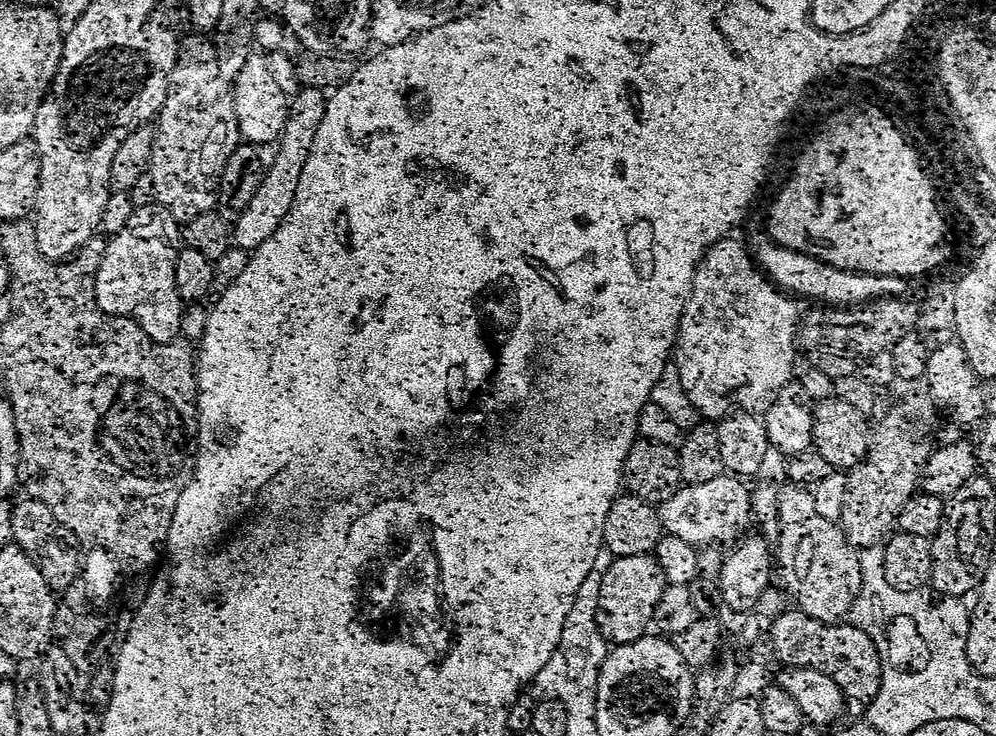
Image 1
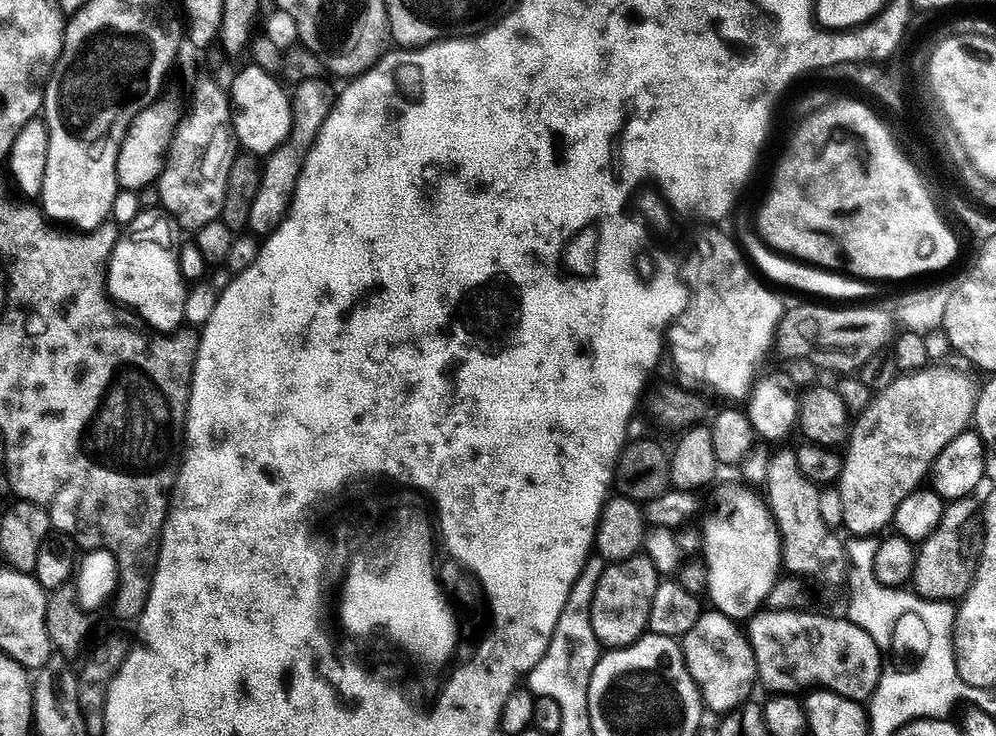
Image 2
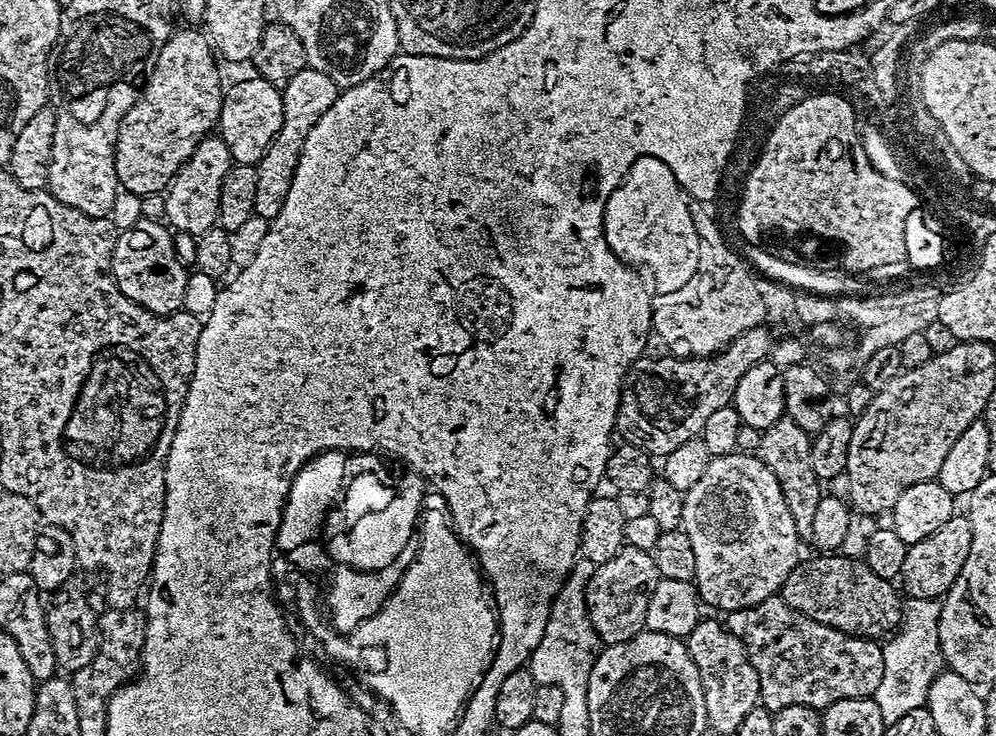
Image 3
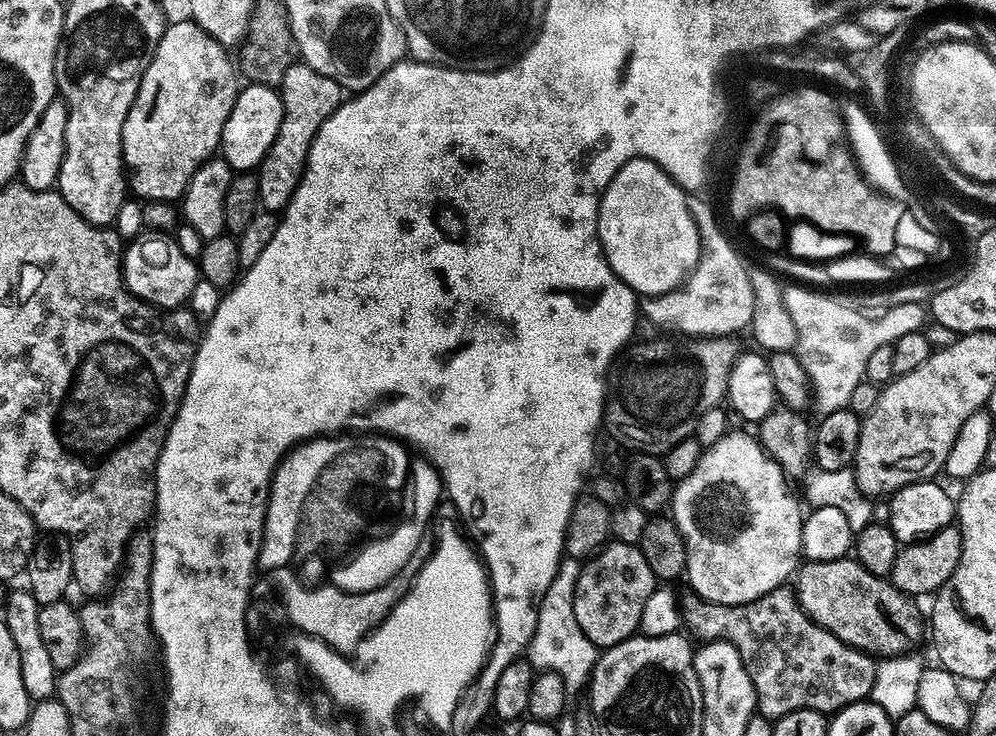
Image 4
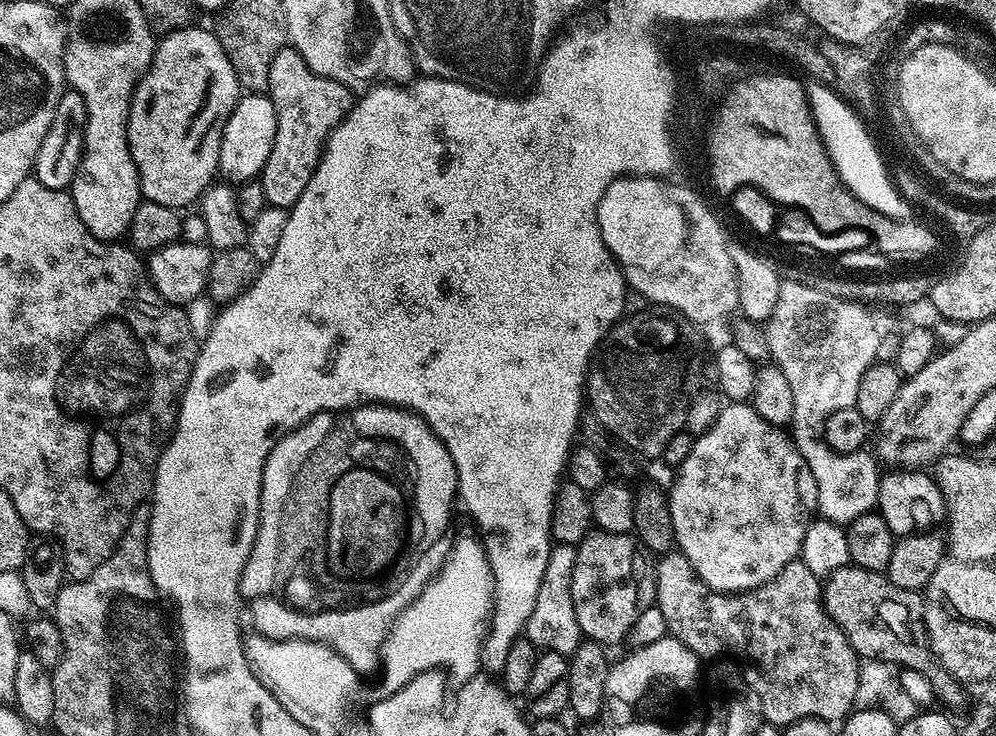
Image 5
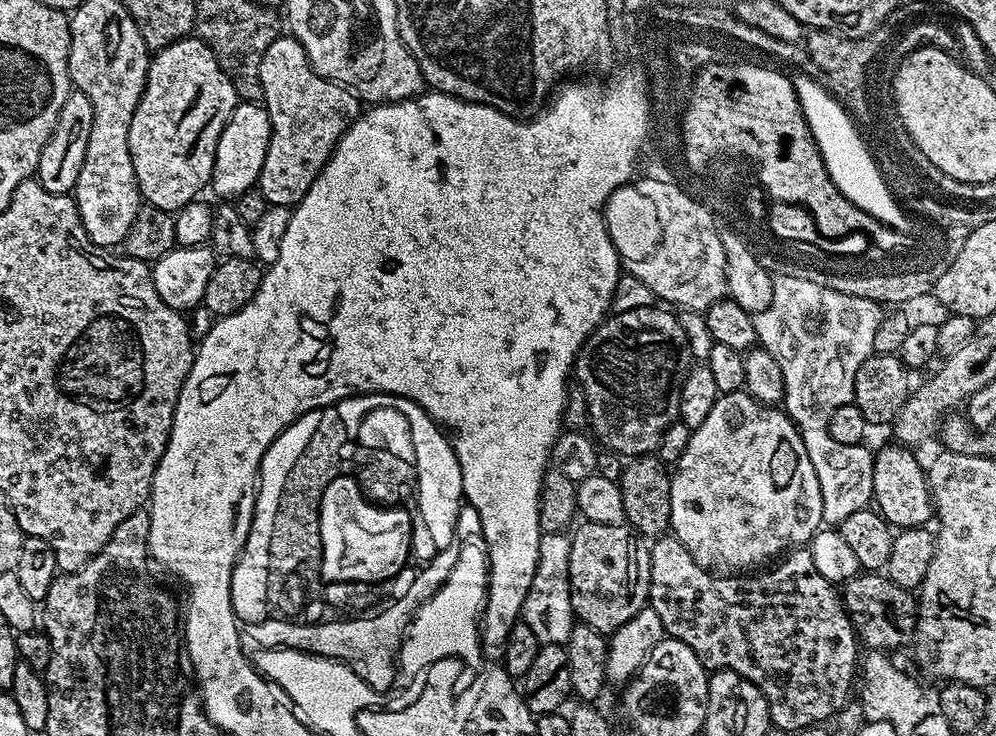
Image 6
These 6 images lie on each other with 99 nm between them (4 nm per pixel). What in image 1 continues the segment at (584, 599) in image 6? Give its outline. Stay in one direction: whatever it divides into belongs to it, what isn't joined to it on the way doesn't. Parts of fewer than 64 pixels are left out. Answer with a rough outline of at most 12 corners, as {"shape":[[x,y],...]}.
{"shape":[[655,555],[602,573],[596,625],[609,645],[649,631],[666,581]]}

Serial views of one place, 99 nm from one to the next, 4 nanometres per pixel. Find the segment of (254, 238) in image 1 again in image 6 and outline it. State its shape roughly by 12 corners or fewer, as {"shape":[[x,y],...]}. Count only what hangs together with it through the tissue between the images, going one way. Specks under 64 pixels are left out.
{"shape":[[291,34],[262,58],[270,146],[258,187],[295,206],[361,97]]}

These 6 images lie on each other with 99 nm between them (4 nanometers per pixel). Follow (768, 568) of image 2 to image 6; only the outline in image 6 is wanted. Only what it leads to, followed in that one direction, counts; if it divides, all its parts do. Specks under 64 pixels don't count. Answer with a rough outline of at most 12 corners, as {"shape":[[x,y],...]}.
{"shape":[[717,398],[670,477],[698,566],[751,573],[825,523],[795,422]]}

